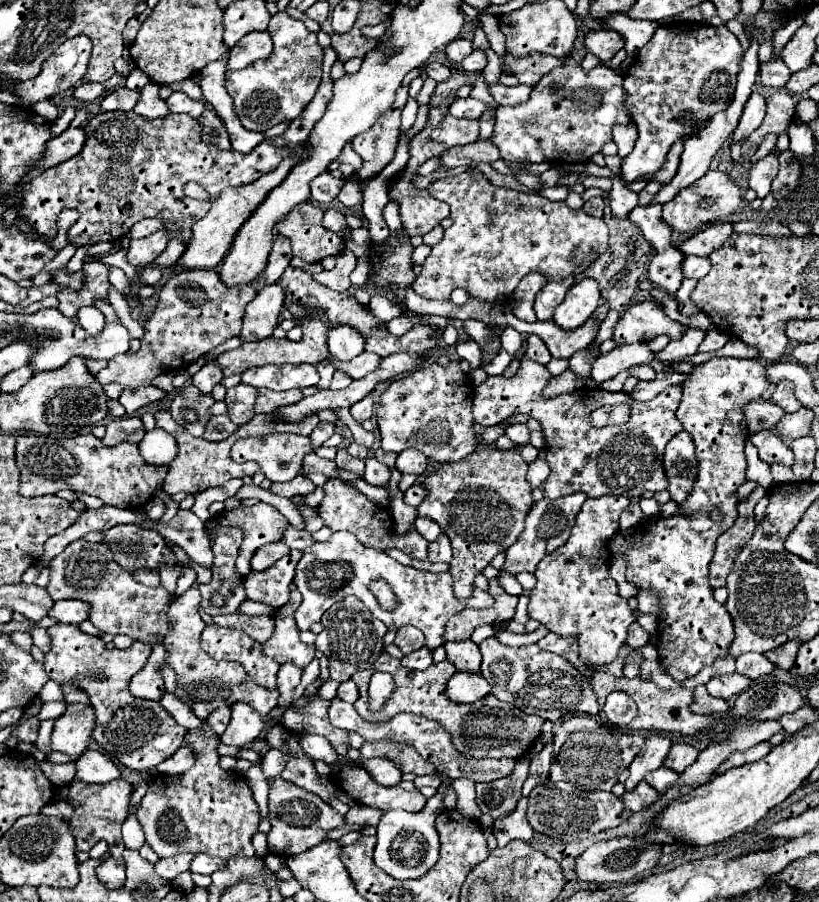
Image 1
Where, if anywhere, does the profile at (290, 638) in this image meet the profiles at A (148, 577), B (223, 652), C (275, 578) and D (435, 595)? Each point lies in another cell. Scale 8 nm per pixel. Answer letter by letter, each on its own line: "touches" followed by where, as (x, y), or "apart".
A: apart
B: touches (269, 655)
C: touches (286, 602)
D: touches (296, 609)

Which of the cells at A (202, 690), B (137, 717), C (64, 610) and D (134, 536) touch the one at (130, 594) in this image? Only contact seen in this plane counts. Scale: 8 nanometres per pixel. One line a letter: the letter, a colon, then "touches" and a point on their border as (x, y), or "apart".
A: touches (168, 620)
B: touches (143, 641)
C: touches (78, 599)
D: touches (114, 560)

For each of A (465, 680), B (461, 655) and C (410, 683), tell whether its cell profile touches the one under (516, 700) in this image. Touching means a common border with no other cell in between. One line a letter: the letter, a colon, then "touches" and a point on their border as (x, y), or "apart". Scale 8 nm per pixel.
A: touches (486, 681)
B: touches (481, 658)
C: touches (517, 707)

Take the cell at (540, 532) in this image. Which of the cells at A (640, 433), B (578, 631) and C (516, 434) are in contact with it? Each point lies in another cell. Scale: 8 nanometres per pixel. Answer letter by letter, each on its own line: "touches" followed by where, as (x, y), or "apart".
A: touches (566, 495)
B: touches (566, 540)
C: apart

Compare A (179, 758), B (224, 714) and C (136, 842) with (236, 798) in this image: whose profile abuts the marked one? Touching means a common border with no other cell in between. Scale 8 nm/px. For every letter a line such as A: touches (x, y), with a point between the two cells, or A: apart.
A: touches (183, 771)
B: touches (212, 729)
C: touches (141, 827)

